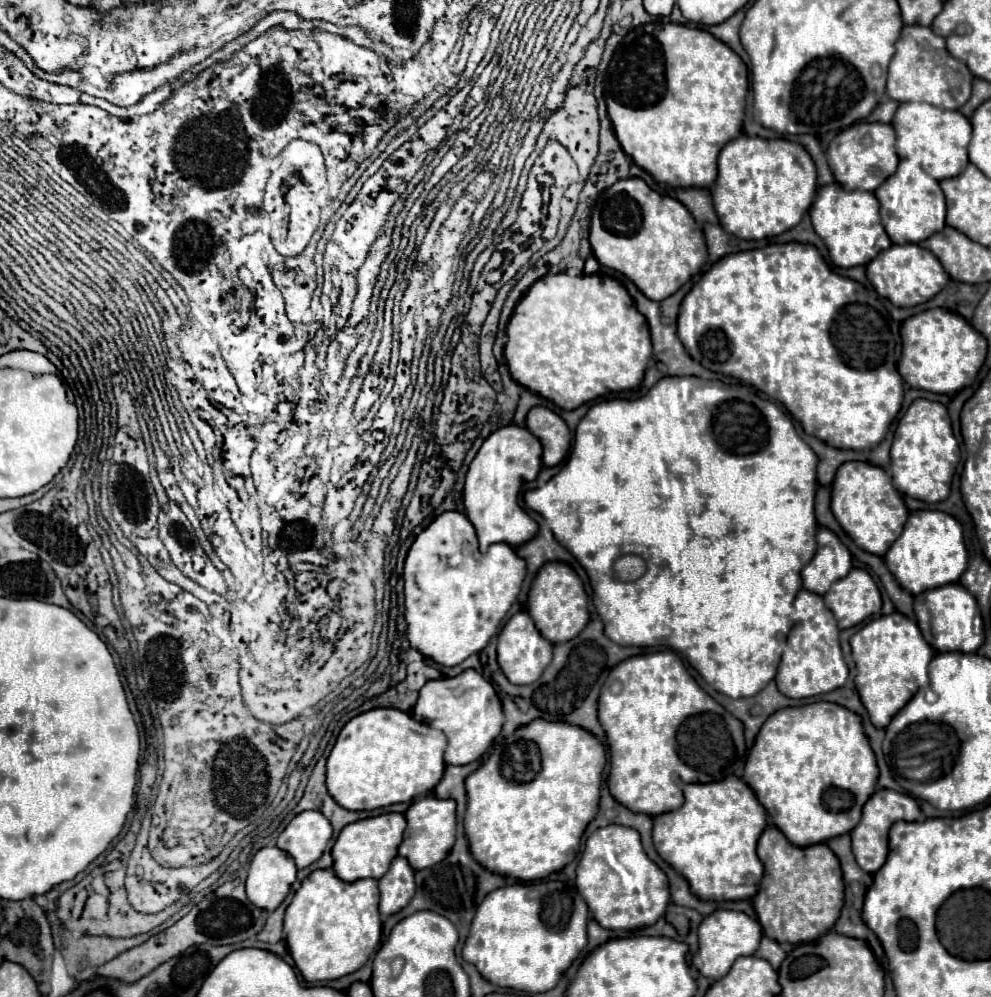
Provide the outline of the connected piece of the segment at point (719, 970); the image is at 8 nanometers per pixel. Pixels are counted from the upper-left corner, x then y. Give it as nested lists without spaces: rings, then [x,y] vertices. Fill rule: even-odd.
[[[716,910],[710,916],[706,916],[698,928],[698,952],[692,958],[692,964],[698,968],[698,972],[706,978],[718,980],[722,978],[734,964],[738,956],[750,956],[756,952],[762,938],[762,928],[758,920],[752,920],[744,912],[734,910]]]

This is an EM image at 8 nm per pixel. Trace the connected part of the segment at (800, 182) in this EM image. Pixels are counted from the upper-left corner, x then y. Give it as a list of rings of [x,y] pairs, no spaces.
[[[740,134],[718,156],[718,178],[712,186],[714,208],[722,228],[738,238],[762,240],[794,228],[814,202],[814,194],[816,166],[798,142]]]

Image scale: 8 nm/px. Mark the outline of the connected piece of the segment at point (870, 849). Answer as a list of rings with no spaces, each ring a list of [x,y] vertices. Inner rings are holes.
[[[880,788],[874,792],[874,796],[870,796],[870,800],[866,802],[866,808],[862,812],[862,820],[858,822],[858,826],[850,832],[852,836],[852,852],[860,864],[860,868],[864,868],[864,872],[874,874],[888,856],[888,830],[894,822],[898,820],[906,820],[906,822],[914,822],[914,820],[922,820],[924,814],[918,808],[916,800],[908,794],[902,792],[894,792],[894,790],[886,790]]]

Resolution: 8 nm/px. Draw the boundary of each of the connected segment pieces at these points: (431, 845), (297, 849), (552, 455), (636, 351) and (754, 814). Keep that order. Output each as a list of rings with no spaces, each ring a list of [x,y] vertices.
[[[420,796],[406,810],[406,820],[408,820],[408,828],[404,832],[404,840],[398,848],[398,854],[406,856],[406,860],[410,862],[410,866],[414,870],[438,864],[438,860],[442,860],[454,846],[454,840],[456,840],[456,804],[454,804],[454,800],[442,800],[436,796]]]
[[[300,812],[278,836],[276,846],[288,852],[298,868],[306,868],[316,862],[332,836],[332,824],[322,812]]]
[[[534,406],[526,416],[526,428],[540,440],[540,444],[544,448],[544,454],[542,454],[544,466],[556,466],[558,462],[562,462],[562,458],[570,450],[570,430],[556,412],[552,412],[546,406]]]
[[[560,272],[536,280],[516,304],[506,334],[508,344],[504,348],[504,356],[512,378],[564,410],[574,410],[610,392],[638,388],[652,354],[646,318],[636,310],[634,300],[622,282],[602,274],[570,276]]]
[[[726,776],[724,780],[708,782],[708,784],[686,784],[684,786],[684,804],[680,808],[676,808],[676,810],[654,816],[654,832],[652,832],[652,836],[654,836],[654,846],[656,846],[656,852],[660,854],[660,858],[666,860],[676,872],[680,872],[688,880],[690,890],[700,900],[744,900],[744,898],[752,898],[756,894],[760,878],[762,878],[762,862],[756,856],[756,842],[758,842],[758,836],[762,834],[764,828],[766,828],[766,810],[762,808],[762,804],[758,804],[758,798],[754,796],[754,790],[742,778]]]

